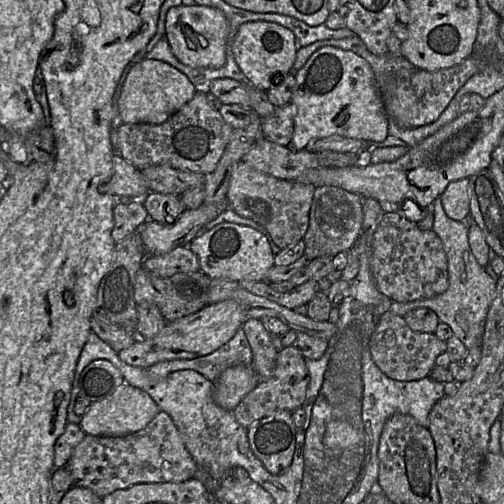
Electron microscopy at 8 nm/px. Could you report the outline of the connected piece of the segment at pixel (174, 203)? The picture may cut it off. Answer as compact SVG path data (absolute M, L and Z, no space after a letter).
M150 192L145 196L143 207L150 219L159 224L172 224L186 210L181 196Z

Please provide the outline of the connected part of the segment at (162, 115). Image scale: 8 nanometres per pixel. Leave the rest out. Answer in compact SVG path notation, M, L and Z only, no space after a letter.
M144 58L128 72L117 101L118 112L127 124L160 125L191 101L195 87L186 75L158 60Z

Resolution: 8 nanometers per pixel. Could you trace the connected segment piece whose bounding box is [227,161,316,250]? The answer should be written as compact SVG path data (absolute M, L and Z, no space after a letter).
M240 161L231 175L227 203L239 216L261 225L274 243L283 250L303 240L309 227L310 208L315 189L316 187L311 184L272 177Z

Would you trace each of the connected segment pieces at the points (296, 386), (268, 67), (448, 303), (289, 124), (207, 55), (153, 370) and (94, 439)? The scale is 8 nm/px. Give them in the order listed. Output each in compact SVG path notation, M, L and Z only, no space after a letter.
M294 347L281 349L277 354L276 367L273 375L249 392L233 410L236 421L244 428L279 410L295 411L301 408L306 398L310 376L305 358Z
M250 21L240 25L232 44L234 59L250 83L268 91L275 75L290 73L297 55L295 36L291 30L279 24L265 21Z
M441 196L433 201L432 207L434 212L432 230L443 243L448 264L449 286L445 292L433 298L411 302L392 301L389 311L404 317L411 310L429 308L437 314L441 322L451 327L454 335L469 350L481 346L488 310L496 293L498 277L482 267L473 255L468 241L469 225L466 219L457 221L449 218L443 208Z
M290 103L286 106L275 107L271 116L261 119L260 128L262 136L279 146L289 146L294 132L294 118L295 107L293 104Z
M180 5L171 7L166 14L165 37L171 52L181 63L192 68L221 68L226 62L228 32L228 20L213 7Z
M242 327L225 345L213 353L191 360L169 360L159 362L147 369L150 376L164 378L180 370L194 370L213 384L220 374L233 366L251 366L252 350Z
M159 411L143 429L133 434L126 436L92 436L86 434L73 450L64 468L70 472L74 487L88 488L100 498L136 484L185 482L194 478L198 472L198 467L187 451L172 419L162 411Z

